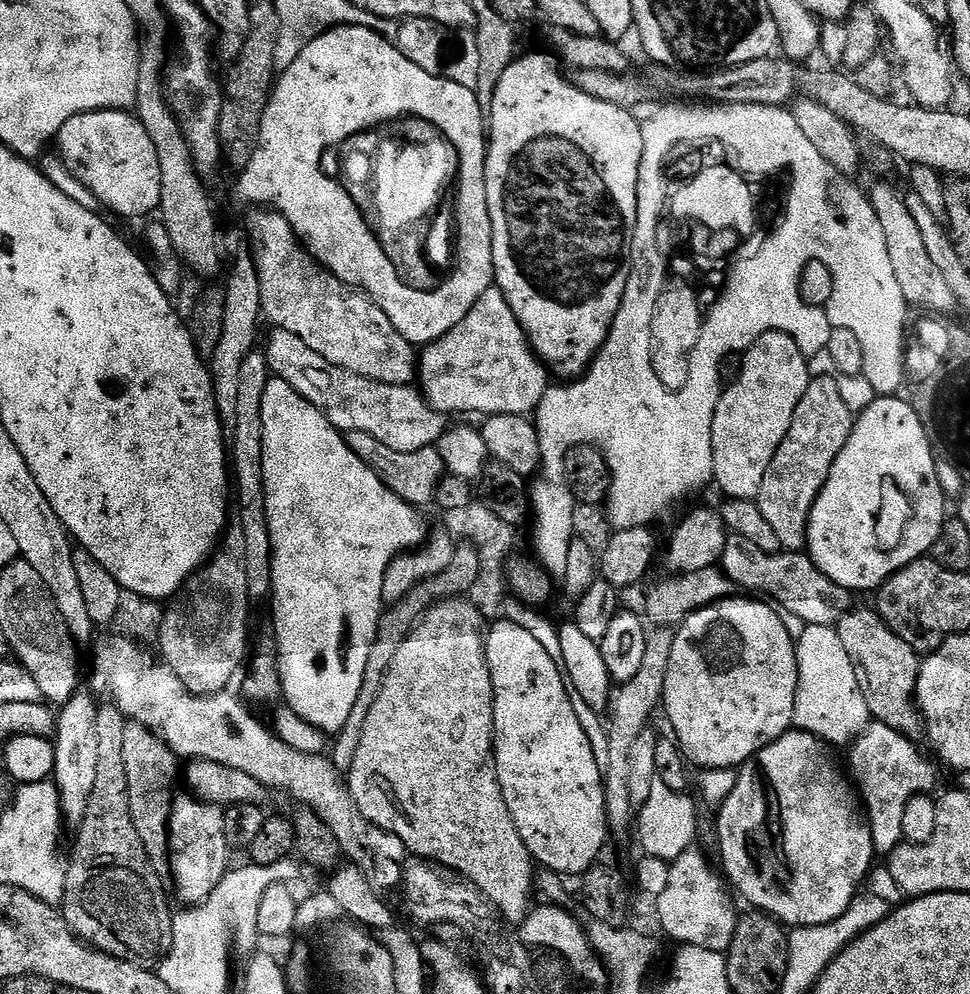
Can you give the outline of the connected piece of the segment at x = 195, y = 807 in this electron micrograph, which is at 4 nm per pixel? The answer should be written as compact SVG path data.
M191 794L177 795L172 802L168 827L168 867L170 880L176 883L176 892L184 906L203 904L214 894L218 882L230 871L230 849L226 842L224 808L205 804Z

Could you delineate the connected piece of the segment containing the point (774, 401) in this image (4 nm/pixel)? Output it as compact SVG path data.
M785 332L762 334L743 353L740 378L721 391L712 427L714 480L728 498L755 501L759 497L766 470L782 446L790 422L794 422L794 410L798 410L812 379L809 357Z

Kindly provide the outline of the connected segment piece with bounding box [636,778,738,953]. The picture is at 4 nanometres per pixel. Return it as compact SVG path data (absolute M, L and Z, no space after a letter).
M655 778L650 796L638 812L636 830L640 832L643 851L671 862L666 887L654 904L665 932L676 940L675 943L727 953L736 933L738 914L728 901L723 879L710 870L707 860L694 850L684 853L696 836L696 808L687 796L670 791L662 779Z

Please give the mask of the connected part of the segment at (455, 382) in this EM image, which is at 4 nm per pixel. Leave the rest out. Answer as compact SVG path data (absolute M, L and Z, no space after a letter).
M493 286L474 302L470 314L454 326L442 338L433 344L427 345L418 356L418 384L424 394L428 405L439 412L484 412L485 417L498 414L514 414L515 416L528 416L535 413L542 402L542 394L550 387L550 372L532 351L528 337L524 335L522 326L510 310L510 302L500 293L499 288Z

